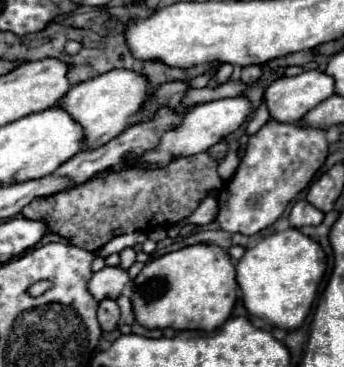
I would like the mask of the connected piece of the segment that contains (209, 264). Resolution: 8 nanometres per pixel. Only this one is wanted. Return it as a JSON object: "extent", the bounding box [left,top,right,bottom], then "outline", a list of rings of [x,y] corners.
{"extent":[132,243,238,331],"outline":[[[196,243],[174,253],[166,253],[158,259],[152,259],[144,265],[144,269],[134,279],[132,307],[136,321],[148,329],[194,329],[194,331],[214,331],[218,329],[234,311],[238,299],[238,283],[236,283],[236,267],[228,251],[214,243]]]}

